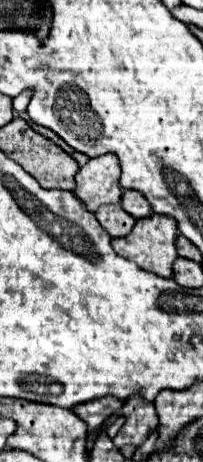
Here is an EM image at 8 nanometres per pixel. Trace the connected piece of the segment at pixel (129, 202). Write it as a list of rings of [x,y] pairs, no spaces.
[[[124,190],[122,194],[122,208],[132,214],[134,218],[144,218],[152,214],[152,206],[148,206],[148,200],[142,192],[134,192],[134,190]]]

